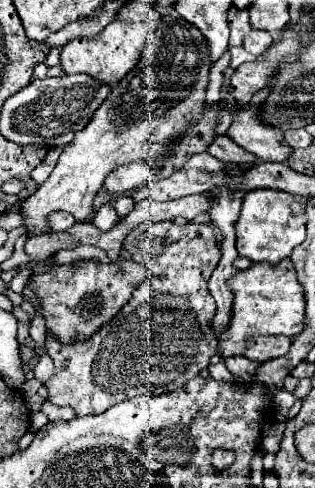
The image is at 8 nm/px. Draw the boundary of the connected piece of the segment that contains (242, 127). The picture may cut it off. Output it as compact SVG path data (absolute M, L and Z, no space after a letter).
M266 89L254 95L254 103L248 109L234 109L234 123L228 129L228 137L244 147L248 153L256 155L260 161L270 163L286 163L292 157L292 147L284 143L284 135L280 129L260 123L256 101L266 97Z

